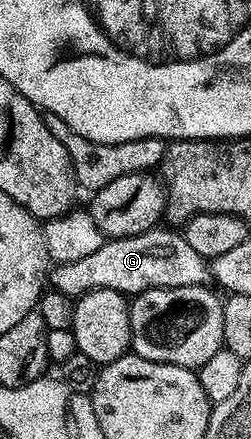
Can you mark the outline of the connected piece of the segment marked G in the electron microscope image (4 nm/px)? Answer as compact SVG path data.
M155 227L147 233L131 237L103 240L102 245L92 251L92 255L76 259L76 263L55 264L48 277L49 284L75 299L93 289L111 289L117 293L137 295L145 289L206 285L207 258L196 255L196 250L182 238L181 232L170 227L162 228Z

